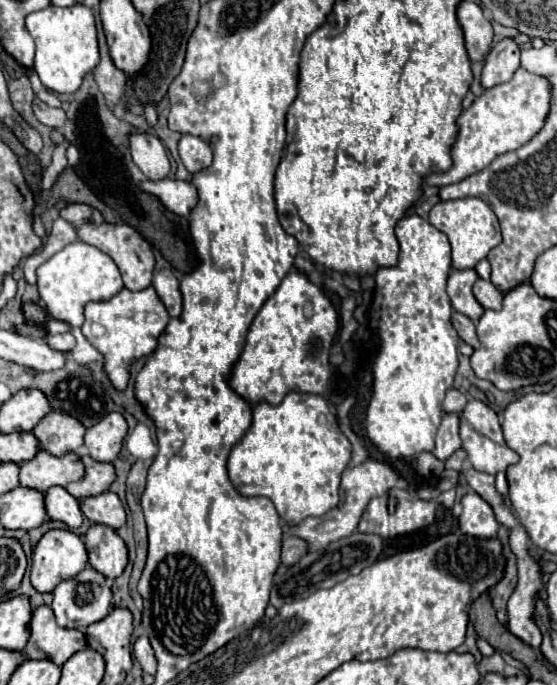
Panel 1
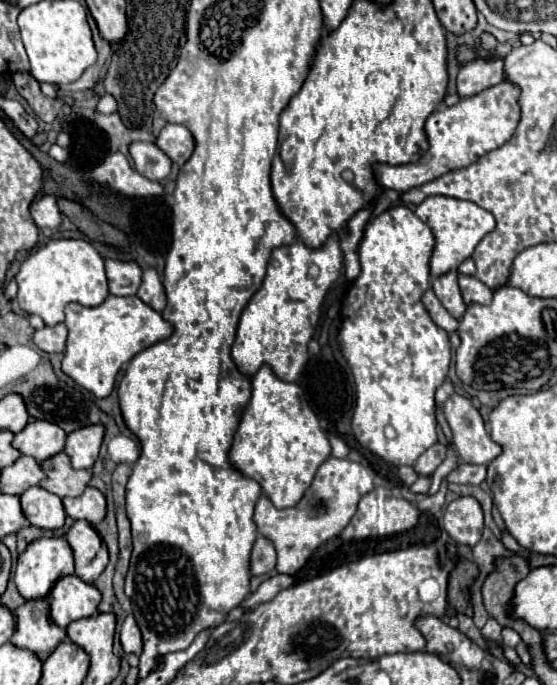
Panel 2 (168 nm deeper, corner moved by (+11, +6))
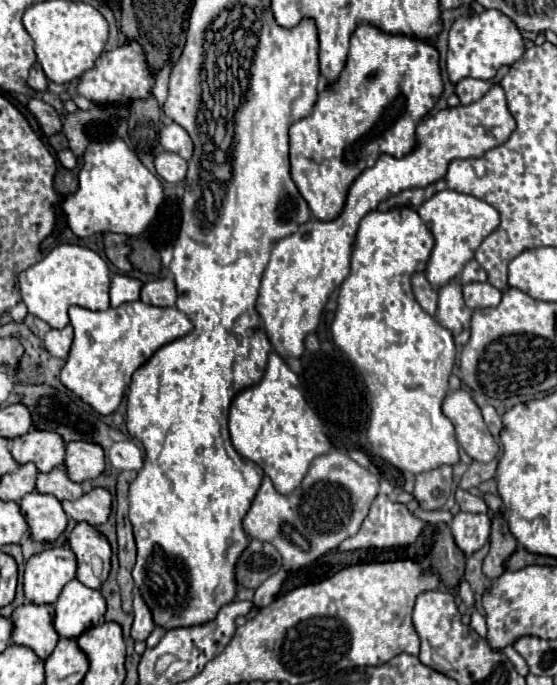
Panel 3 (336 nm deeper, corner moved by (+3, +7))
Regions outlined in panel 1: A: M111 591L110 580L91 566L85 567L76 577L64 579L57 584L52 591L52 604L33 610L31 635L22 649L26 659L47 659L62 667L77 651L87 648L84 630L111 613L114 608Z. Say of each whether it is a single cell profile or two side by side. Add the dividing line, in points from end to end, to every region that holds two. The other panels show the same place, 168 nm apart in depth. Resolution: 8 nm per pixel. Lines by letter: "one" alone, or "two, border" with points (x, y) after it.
A: two, border (51, 606), (55, 620), (60, 626), (79, 628), (83, 631)

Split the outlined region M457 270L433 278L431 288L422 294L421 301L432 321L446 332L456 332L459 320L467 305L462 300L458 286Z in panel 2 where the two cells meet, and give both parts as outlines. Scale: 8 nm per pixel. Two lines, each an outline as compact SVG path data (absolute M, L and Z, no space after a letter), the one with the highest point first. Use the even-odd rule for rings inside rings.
M449 270L449 273L439 275L439 277L433 278L431 282L431 289L440 300L440 304L456 320L462 319L467 309L458 286L458 277L457 270Z
M428 288L427 291L422 294L421 301L432 321L434 321L438 327L449 333L457 331L459 320L454 319L454 317L446 311L446 308L440 304L440 300L438 300L431 288Z

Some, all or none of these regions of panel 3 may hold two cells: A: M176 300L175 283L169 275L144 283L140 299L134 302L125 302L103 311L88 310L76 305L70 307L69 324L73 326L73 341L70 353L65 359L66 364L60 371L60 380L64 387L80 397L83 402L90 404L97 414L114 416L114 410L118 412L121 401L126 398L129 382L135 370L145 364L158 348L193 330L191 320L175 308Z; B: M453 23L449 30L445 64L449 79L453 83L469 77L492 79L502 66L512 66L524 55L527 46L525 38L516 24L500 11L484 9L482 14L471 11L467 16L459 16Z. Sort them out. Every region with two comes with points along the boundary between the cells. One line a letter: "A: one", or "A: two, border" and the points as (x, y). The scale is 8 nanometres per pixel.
A: two, border (138, 299), (151, 305), (174, 307)
B: one

